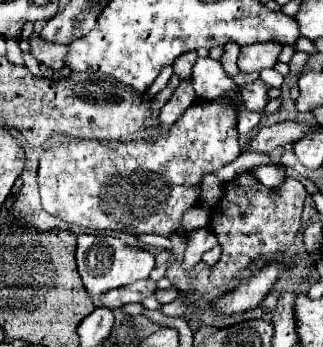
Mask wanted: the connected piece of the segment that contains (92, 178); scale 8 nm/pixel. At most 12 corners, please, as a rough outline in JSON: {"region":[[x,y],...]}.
{"region":[[230,95],[156,141],[48,140],[46,213],[170,237],[240,155]]}

